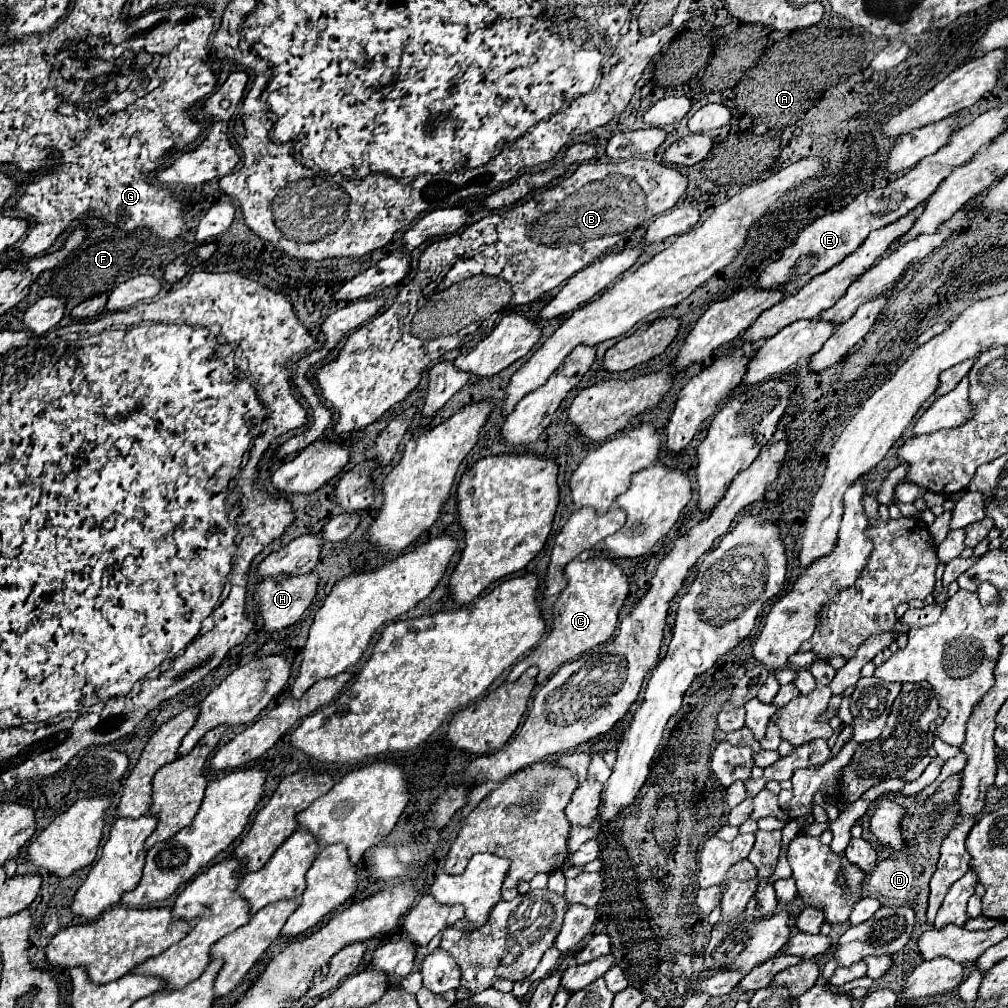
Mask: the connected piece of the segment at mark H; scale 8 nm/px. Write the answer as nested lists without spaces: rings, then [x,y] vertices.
[[[315,571],[307,573],[307,575],[281,575],[281,577],[267,577],[261,581],[257,593],[255,593],[255,601],[259,607],[259,613],[265,621],[265,631],[273,633],[279,629],[285,629],[293,623],[297,623],[301,619],[301,615],[305,613],[305,609],[313,603],[315,595],[317,595],[317,583],[319,583],[319,575]]]

